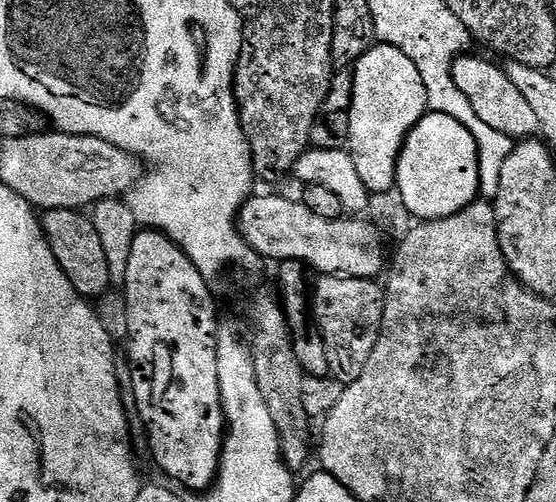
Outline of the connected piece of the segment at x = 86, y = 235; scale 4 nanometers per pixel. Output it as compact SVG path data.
M52 209L41 216L42 232L60 265L60 269L72 281L78 294L94 301L97 295L111 290L107 258L104 257L103 242L89 214L68 209Z

